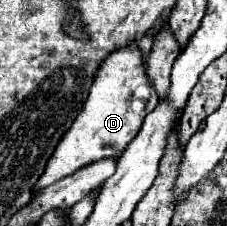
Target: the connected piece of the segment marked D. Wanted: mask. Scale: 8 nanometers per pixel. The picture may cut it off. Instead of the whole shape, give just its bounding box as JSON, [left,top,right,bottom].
[34,44,158,194]

